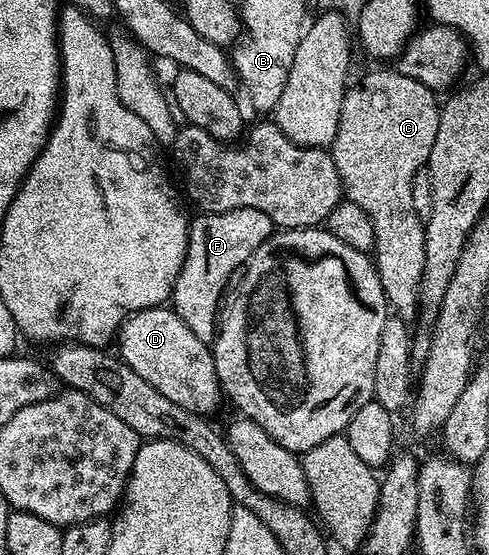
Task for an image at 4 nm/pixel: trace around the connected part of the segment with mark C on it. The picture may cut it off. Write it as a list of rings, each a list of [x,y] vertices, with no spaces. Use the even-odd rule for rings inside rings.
[[[396,68],[374,70],[347,89],[340,108],[340,124],[328,147],[345,197],[368,212],[368,220],[372,220],[372,261],[378,270],[378,279],[386,293],[387,303],[393,313],[403,320],[410,320],[413,314],[415,317],[419,309],[418,285],[424,272],[426,228],[414,207],[412,180],[429,163],[432,143],[436,140],[436,128],[440,124],[439,109],[439,95],[420,84],[420,80],[412,80],[412,76],[404,76]]]

